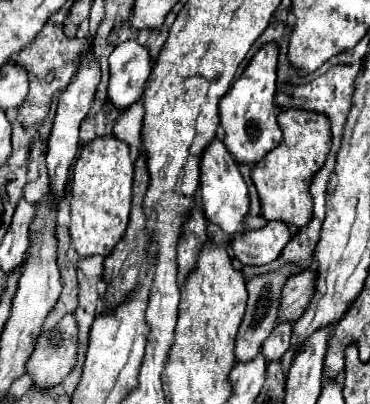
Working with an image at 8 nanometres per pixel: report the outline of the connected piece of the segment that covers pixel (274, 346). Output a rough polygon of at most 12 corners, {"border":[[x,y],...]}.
{"border":[[278,323],[264,341],[266,361],[292,349],[292,325]]}

